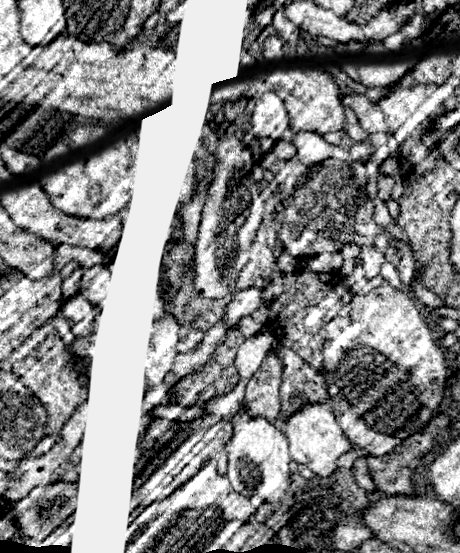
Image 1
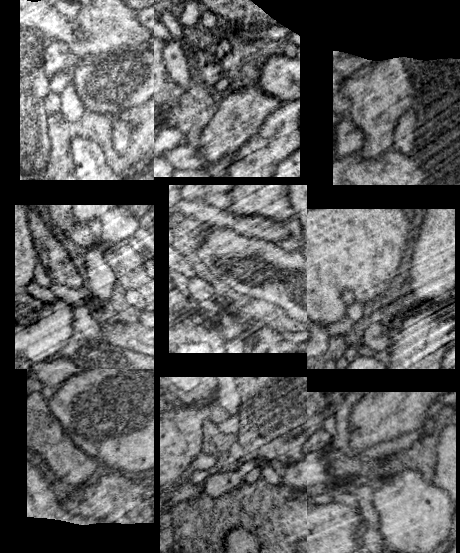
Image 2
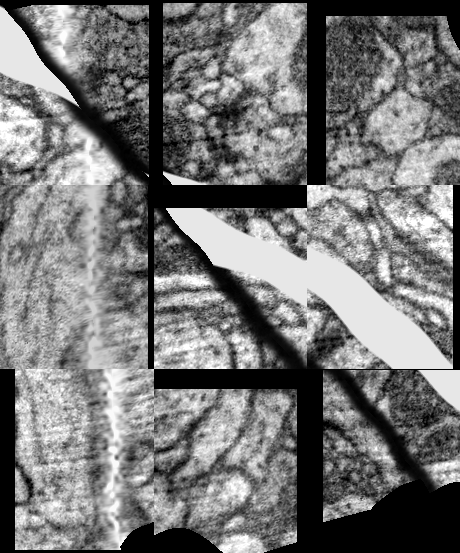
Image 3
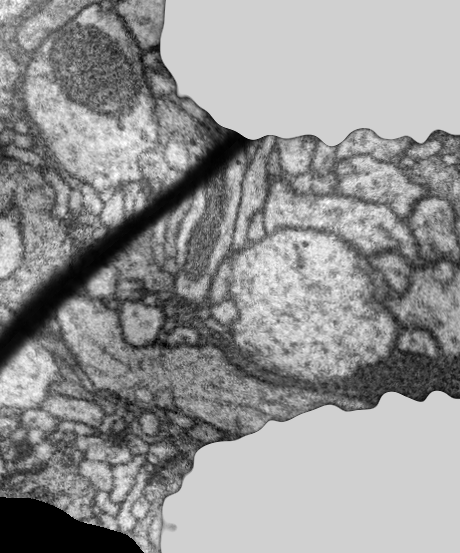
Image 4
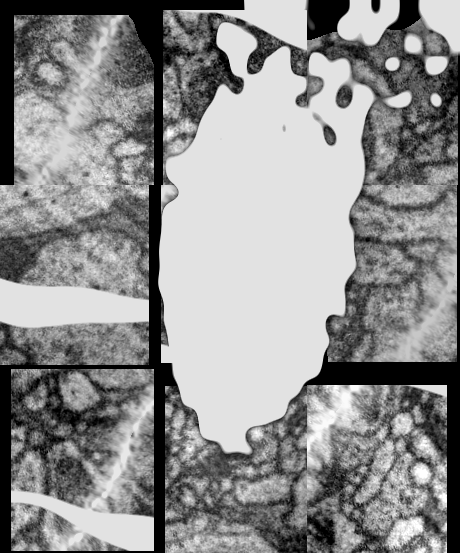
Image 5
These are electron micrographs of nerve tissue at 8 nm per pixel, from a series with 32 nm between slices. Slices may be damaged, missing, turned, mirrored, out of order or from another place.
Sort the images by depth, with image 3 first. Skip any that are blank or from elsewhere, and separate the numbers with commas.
3, 1, 4, 5, 2

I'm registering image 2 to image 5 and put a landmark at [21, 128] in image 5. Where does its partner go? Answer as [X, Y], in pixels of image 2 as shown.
[421, 512]

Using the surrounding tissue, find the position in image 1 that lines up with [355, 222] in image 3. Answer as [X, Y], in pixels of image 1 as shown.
[211, 395]

